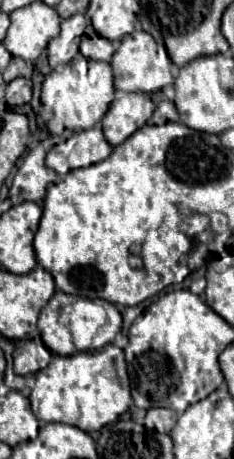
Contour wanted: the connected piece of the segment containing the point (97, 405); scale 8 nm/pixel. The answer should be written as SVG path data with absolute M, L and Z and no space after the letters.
M115 345L71 357L55 355L51 363L35 375L35 379L35 387L29 395L35 417L47 423L73 425L87 433L99 431L107 423L113 423L133 403L125 369L125 355Z

